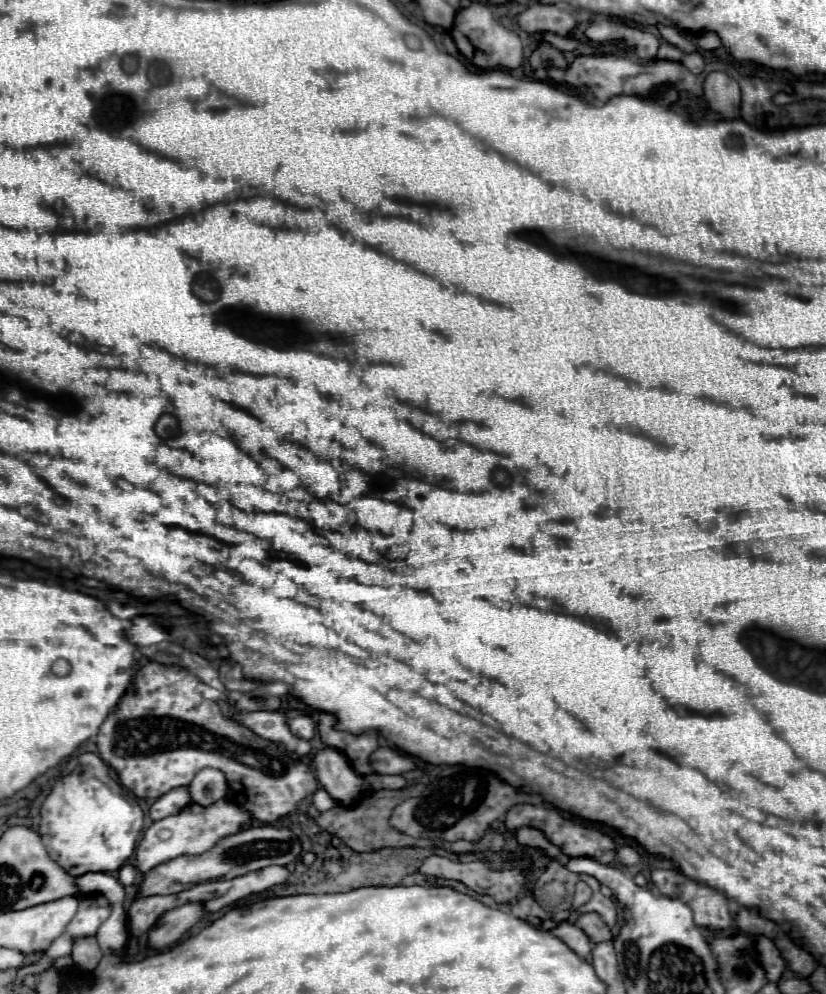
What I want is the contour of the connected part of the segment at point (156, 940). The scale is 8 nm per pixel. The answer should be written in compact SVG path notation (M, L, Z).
M189 902L165 912L165 916L161 916L157 924L149 930L149 944L159 950L173 946L191 926L201 920L203 914L203 902Z

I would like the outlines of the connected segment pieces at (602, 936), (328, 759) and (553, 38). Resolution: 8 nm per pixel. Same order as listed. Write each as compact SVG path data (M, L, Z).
M589 912L589 914L581 914L577 920L577 926L583 928L593 942L603 942L603 940L613 940L611 928L601 920L599 914Z
M323 748L315 754L315 772L321 786L333 796L341 798L337 802L351 804L363 792L363 778L353 772L349 760L337 748Z
M545 32L545 34L543 34L543 42L551 44L553 48L557 48L557 50L561 50L561 52L565 52L565 50L573 50L573 48L579 44L577 40L571 40L571 38L563 38L563 36L557 36L557 34L549 34L549 32Z

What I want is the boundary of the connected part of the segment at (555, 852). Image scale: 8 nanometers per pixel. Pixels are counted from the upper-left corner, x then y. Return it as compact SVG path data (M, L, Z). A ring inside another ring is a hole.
M523 826L523 828L519 828L517 830L517 840L521 842L521 844L527 844L527 846L535 846L535 848L543 848L549 856L553 856L553 858L557 858L559 862L563 862L563 864L567 864L569 862L569 856L567 854L563 854L561 852L561 848L559 846L555 846L541 830L537 830L537 828L529 828L529 826Z

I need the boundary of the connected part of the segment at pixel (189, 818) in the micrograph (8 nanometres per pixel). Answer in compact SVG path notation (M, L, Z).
M225 798L217 800L217 802L209 804L209 806L201 806L197 802L193 806L189 804L179 814L173 814L173 816L167 816L163 820L157 820L157 822L153 822L145 830L141 842L139 842L137 850L135 850L137 872L147 874L155 866L165 864L165 862L169 862L173 858L179 858L179 856L199 856L199 854L205 854L217 842L221 842L223 838L241 832L243 824L253 824L253 816L245 808L233 804L233 802L225 800Z

